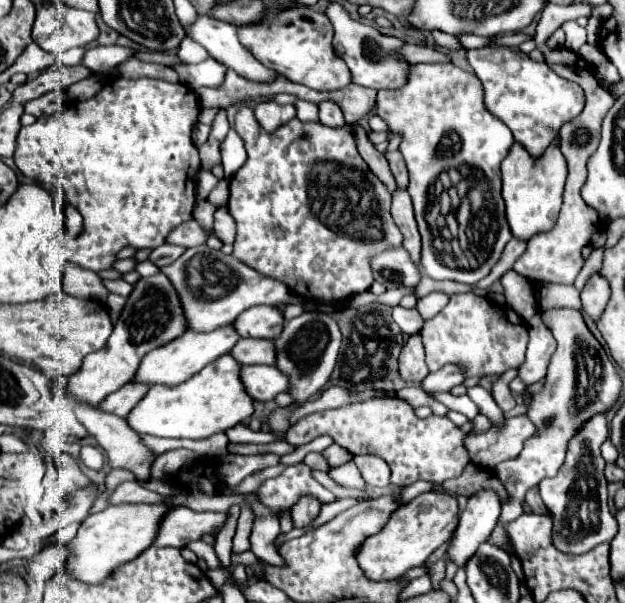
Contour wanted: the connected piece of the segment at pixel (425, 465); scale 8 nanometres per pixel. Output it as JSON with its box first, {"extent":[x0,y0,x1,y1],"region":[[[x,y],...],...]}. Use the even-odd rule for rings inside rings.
{"extent":[286,396,470,486],"region":[[[392,396],[346,404],[334,410],[314,412],[302,418],[296,426],[292,426],[286,432],[286,438],[292,446],[300,446],[324,434],[330,436],[342,448],[350,448],[352,444],[352,456],[380,456],[390,466],[390,482],[396,486],[410,486],[416,480],[428,480],[440,486],[444,480],[458,478],[464,466],[470,462],[470,456],[462,444],[464,432],[458,426],[454,426],[448,418],[440,418],[434,414],[428,418],[418,418],[414,414],[414,408],[406,400]]]}

